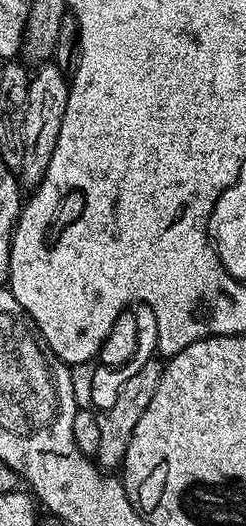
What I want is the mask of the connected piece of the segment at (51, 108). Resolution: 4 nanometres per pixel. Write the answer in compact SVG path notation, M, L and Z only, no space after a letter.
M56 63L36 66L35 72L29 78L23 119L23 167L19 170L20 184L26 190L36 190L43 175L47 175L47 167L59 139L59 127L63 127L63 111L67 111L69 86L66 73Z

